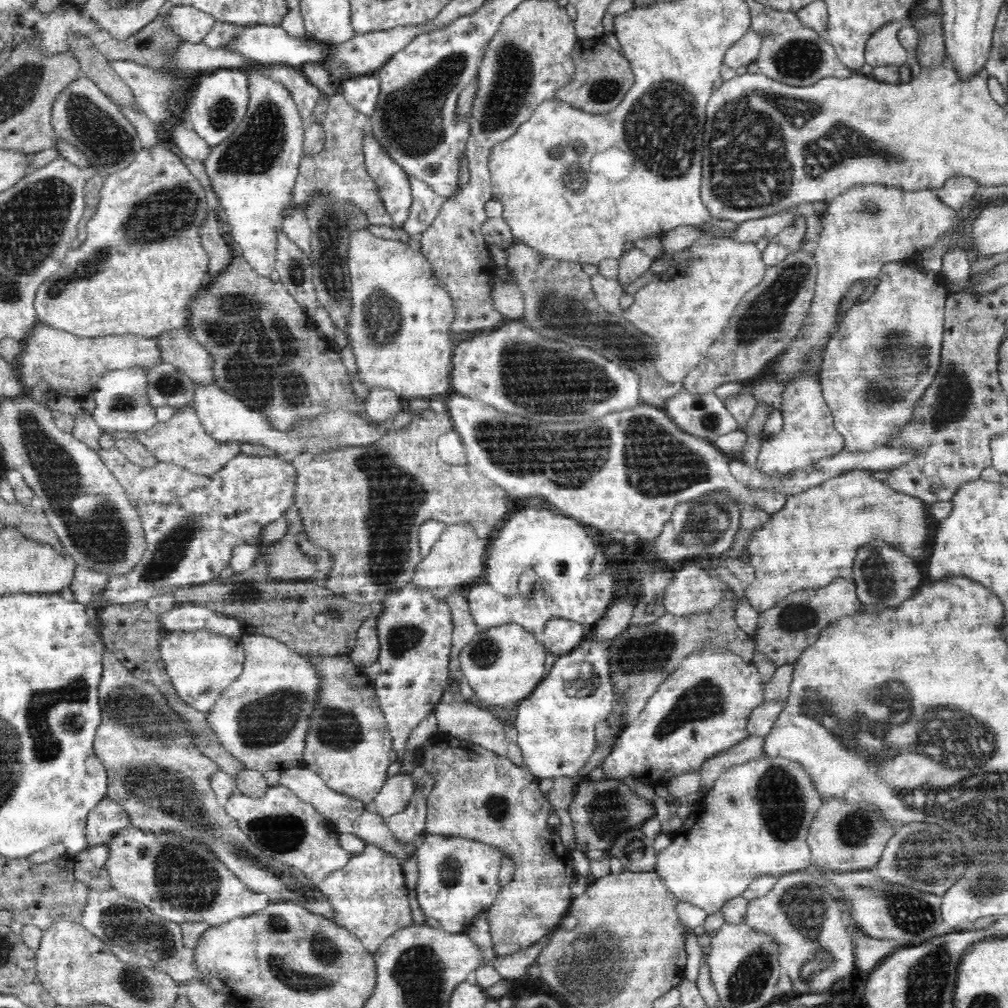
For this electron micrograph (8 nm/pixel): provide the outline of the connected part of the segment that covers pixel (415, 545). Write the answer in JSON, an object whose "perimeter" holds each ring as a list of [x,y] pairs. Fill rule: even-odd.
{"perimeter":[[[425,409],[420,413],[413,415],[412,420],[402,428],[390,431],[386,430],[380,440],[372,444],[359,447],[341,446],[333,451],[314,455],[310,452],[299,454],[294,457],[291,462],[296,467],[296,494],[294,494],[294,502],[299,510],[299,516],[302,519],[303,531],[308,535],[309,541],[323,550],[327,550],[331,554],[333,563],[331,564],[328,580],[324,584],[324,588],[344,596],[344,598],[354,603],[384,603],[397,589],[402,589],[411,584],[414,577],[414,570],[419,562],[422,562],[419,547],[419,528],[427,520],[434,519],[446,523],[446,526],[458,523],[470,523],[474,525],[478,536],[490,539],[490,533],[496,524],[500,524],[502,520],[508,518],[506,513],[506,500],[516,500],[520,495],[507,494],[493,480],[486,478],[477,471],[472,471],[468,466],[458,466],[458,464],[444,463],[437,449],[438,438],[442,434],[446,434],[454,429],[451,416],[448,412],[435,412],[433,409]]]}

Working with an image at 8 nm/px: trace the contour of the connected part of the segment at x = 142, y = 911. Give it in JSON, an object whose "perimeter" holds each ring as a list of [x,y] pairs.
{"perimeter":[[[114,887],[89,890],[80,923],[102,939],[122,962],[165,972],[178,984],[192,979],[201,981],[194,966],[194,948],[184,946],[181,926],[154,914],[147,906],[120,894]]]}

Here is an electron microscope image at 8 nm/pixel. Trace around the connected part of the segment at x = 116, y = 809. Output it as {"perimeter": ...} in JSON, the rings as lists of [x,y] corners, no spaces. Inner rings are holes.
{"perimeter":[[[106,797],[89,812],[86,826],[88,847],[108,844],[110,839],[123,828],[132,825],[121,804]]]}

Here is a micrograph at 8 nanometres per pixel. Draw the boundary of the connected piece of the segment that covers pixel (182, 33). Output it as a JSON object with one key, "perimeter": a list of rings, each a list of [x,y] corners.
{"perimeter":[[[173,6],[165,8],[166,23],[174,29],[182,42],[202,43],[216,22],[214,17],[194,7]]]}

